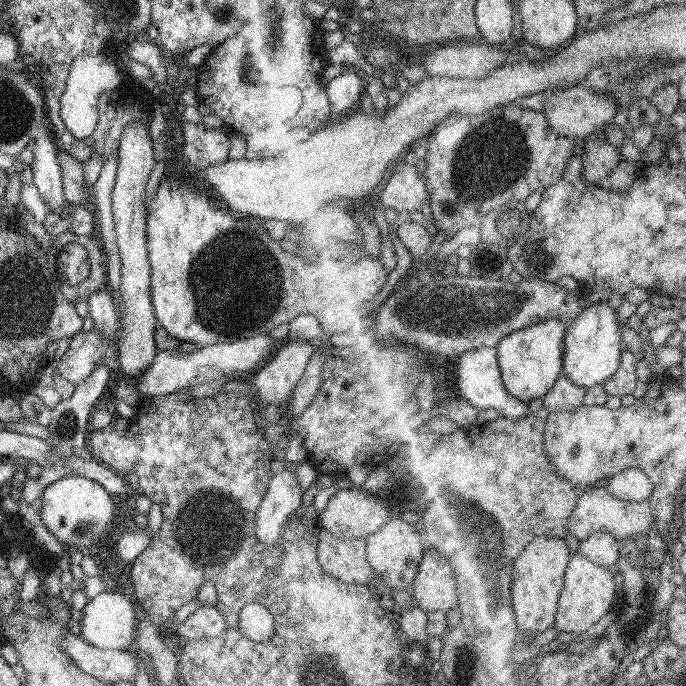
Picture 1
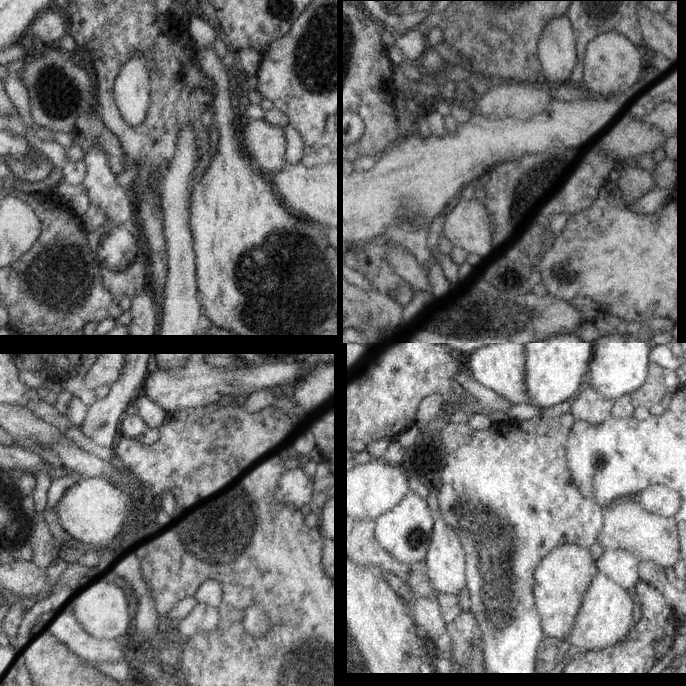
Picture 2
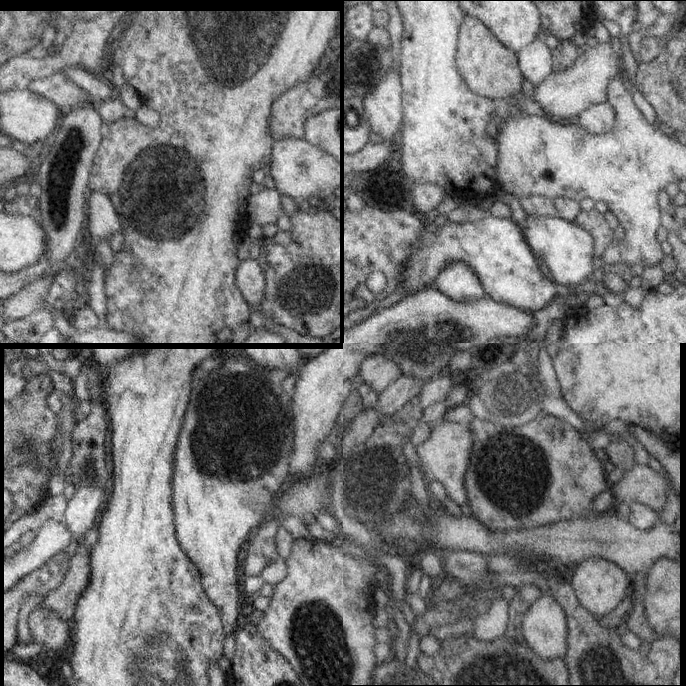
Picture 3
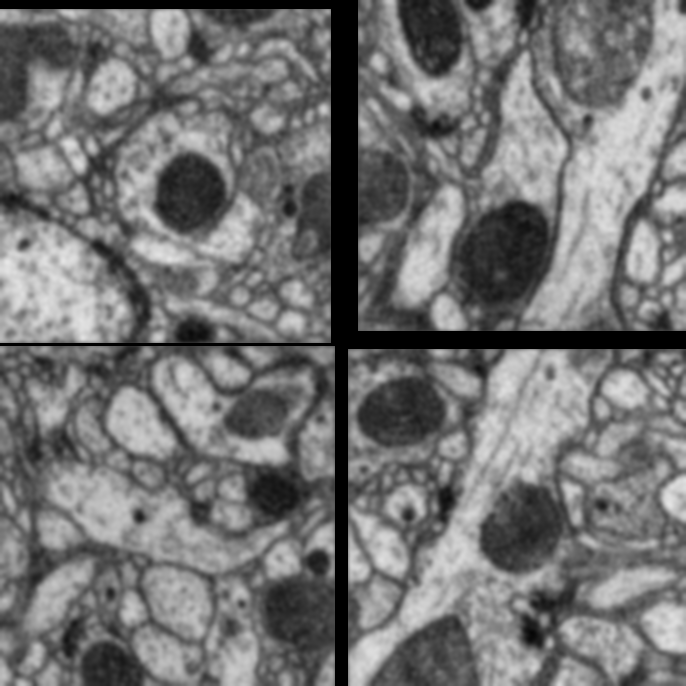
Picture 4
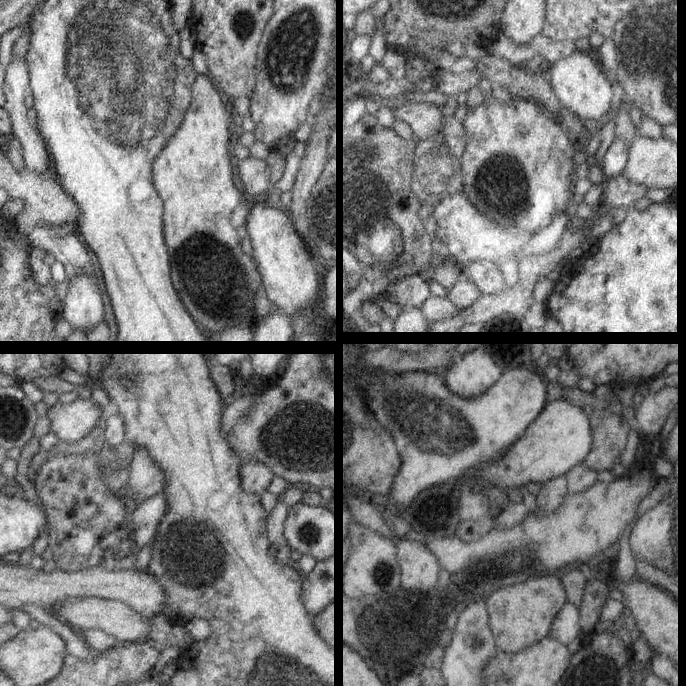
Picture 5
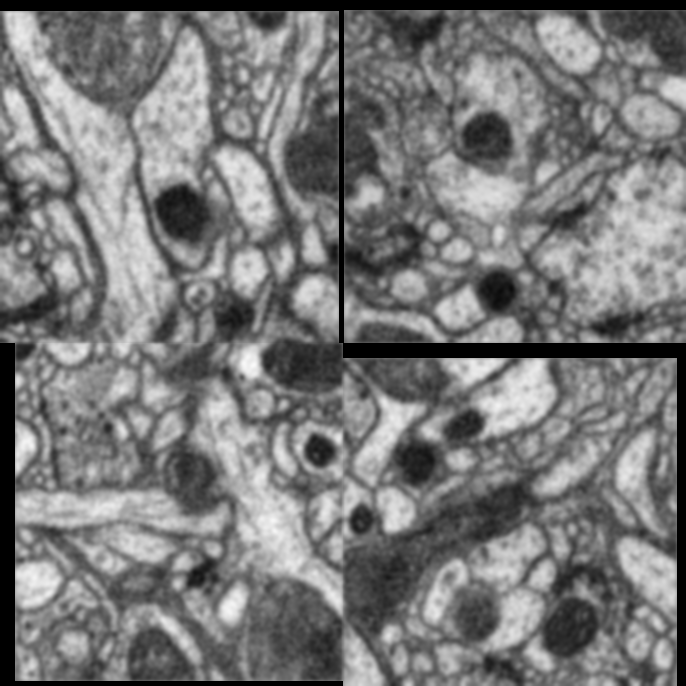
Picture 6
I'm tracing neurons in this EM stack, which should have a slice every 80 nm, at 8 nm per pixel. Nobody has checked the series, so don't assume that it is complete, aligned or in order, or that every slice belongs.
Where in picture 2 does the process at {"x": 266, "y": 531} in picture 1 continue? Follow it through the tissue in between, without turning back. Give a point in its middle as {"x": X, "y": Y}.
{"x": 297, "y": 487}

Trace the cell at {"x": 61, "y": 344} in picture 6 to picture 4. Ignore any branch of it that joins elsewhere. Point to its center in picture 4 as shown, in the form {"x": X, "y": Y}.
{"x": 623, "y": 388}

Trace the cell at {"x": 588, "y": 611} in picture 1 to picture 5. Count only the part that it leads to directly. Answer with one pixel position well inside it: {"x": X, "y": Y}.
{"x": 524, "y": 677}

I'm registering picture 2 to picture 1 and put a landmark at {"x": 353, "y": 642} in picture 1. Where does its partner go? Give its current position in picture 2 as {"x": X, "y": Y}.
{"x": 362, "y": 618}

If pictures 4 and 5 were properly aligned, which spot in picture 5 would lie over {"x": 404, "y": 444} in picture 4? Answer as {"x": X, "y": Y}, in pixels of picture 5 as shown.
{"x": 310, "y": 467}

